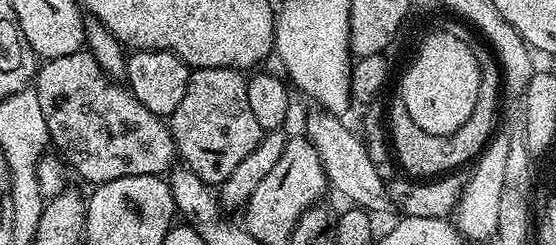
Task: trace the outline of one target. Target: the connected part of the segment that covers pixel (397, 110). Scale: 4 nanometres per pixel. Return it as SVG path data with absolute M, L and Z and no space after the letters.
M480 35L472 40L472 45L480 49L480 61L484 61L484 105L476 105L476 117L452 137L452 141L444 141L444 137L430 135L410 119L410 111L406 111L406 103L398 99L387 110L386 124L390 130L391 151L395 163L409 178L436 179L453 171L463 170L467 161L475 162L484 152L484 148L494 137L492 128L496 125L496 112L500 109L500 87L502 88L502 72L496 54L488 46L488 42Z

